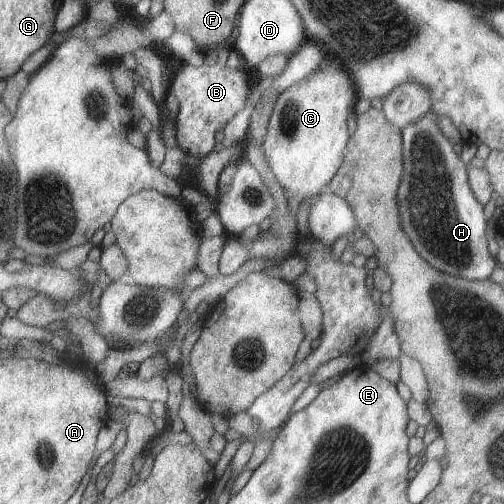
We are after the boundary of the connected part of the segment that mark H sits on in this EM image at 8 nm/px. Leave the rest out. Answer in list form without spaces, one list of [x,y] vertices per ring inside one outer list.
[[[438,116],[421,117],[401,131],[403,141],[403,174],[397,191],[398,209],[404,233],[418,255],[435,270],[470,281],[486,281],[499,265],[496,256],[488,251],[487,220],[484,206],[478,203],[469,186],[467,168],[451,144],[439,130]]]

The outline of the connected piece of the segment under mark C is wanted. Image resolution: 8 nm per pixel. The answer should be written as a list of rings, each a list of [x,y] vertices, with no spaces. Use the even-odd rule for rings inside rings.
[[[328,55],[318,71],[279,94],[261,146],[269,168],[282,186],[284,200],[313,202],[332,181],[347,152],[347,123],[356,101],[349,73]]]

